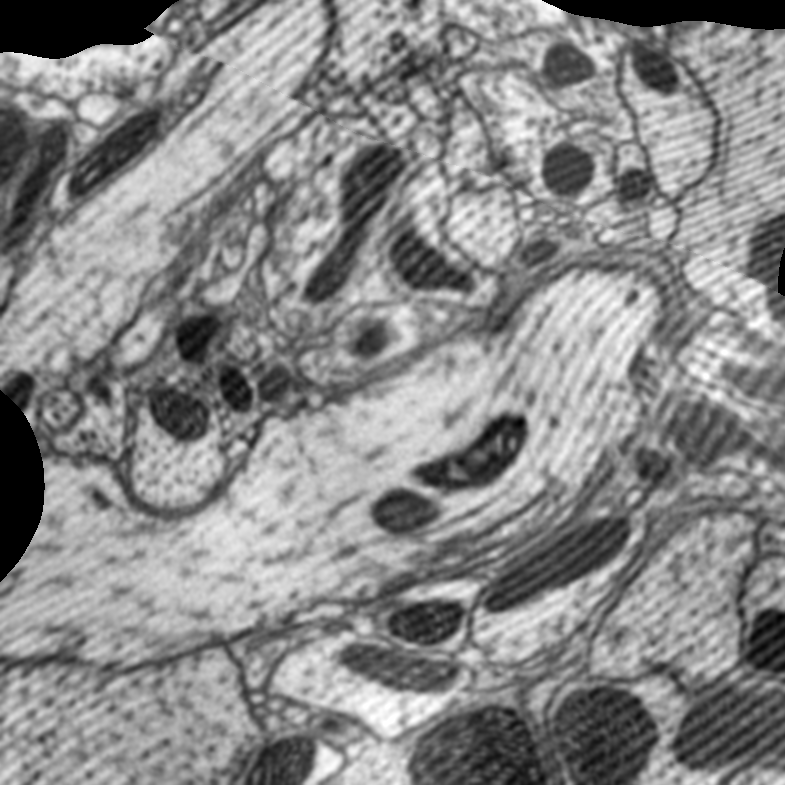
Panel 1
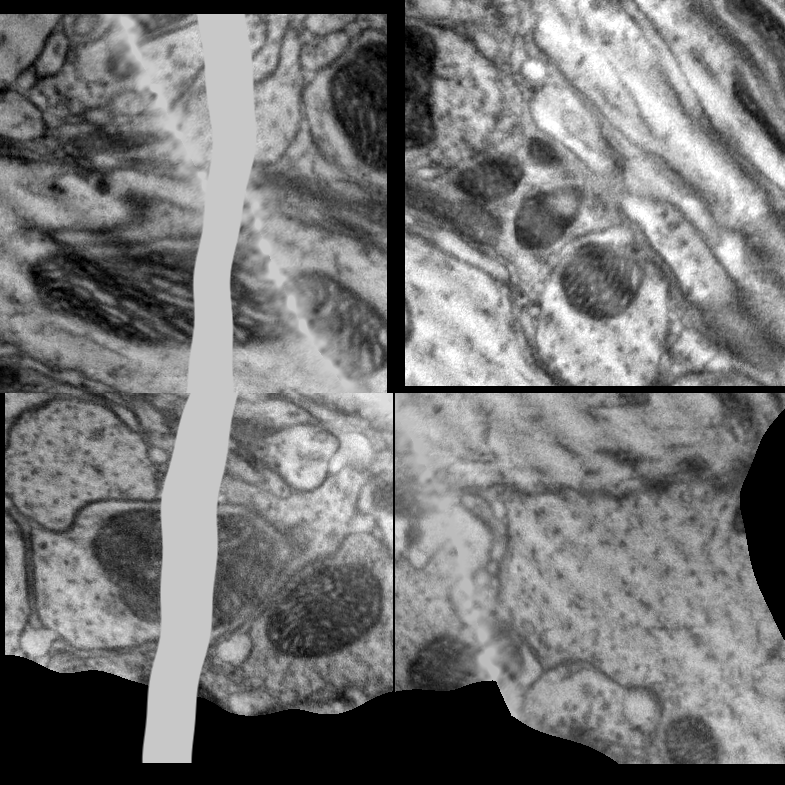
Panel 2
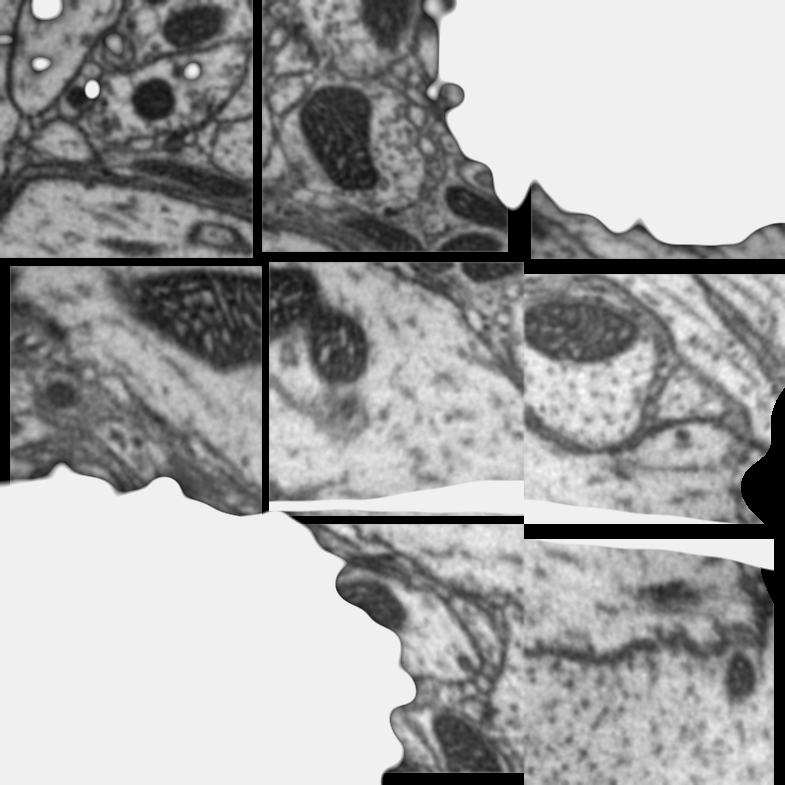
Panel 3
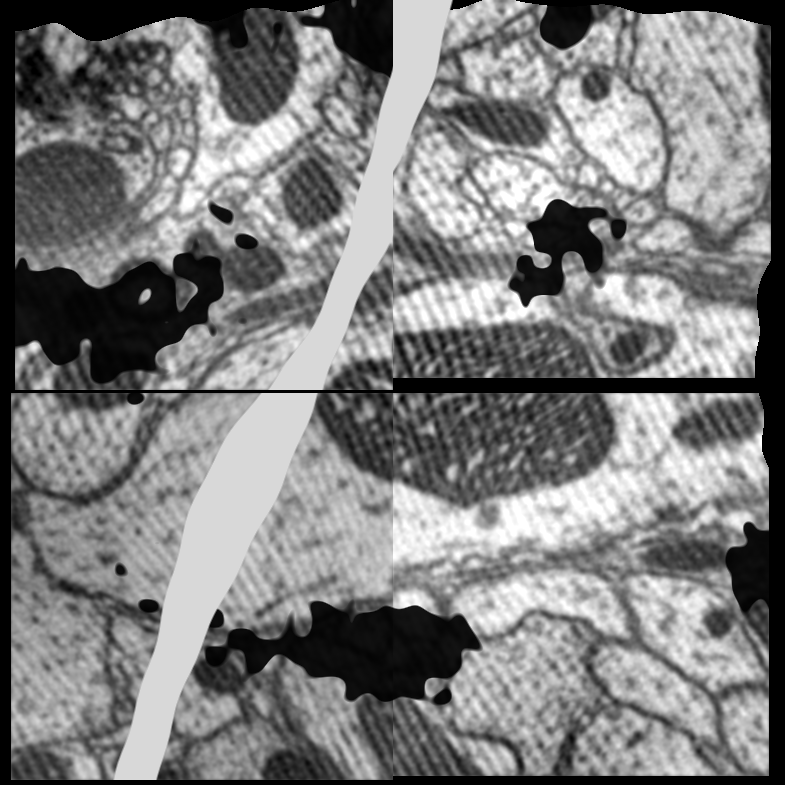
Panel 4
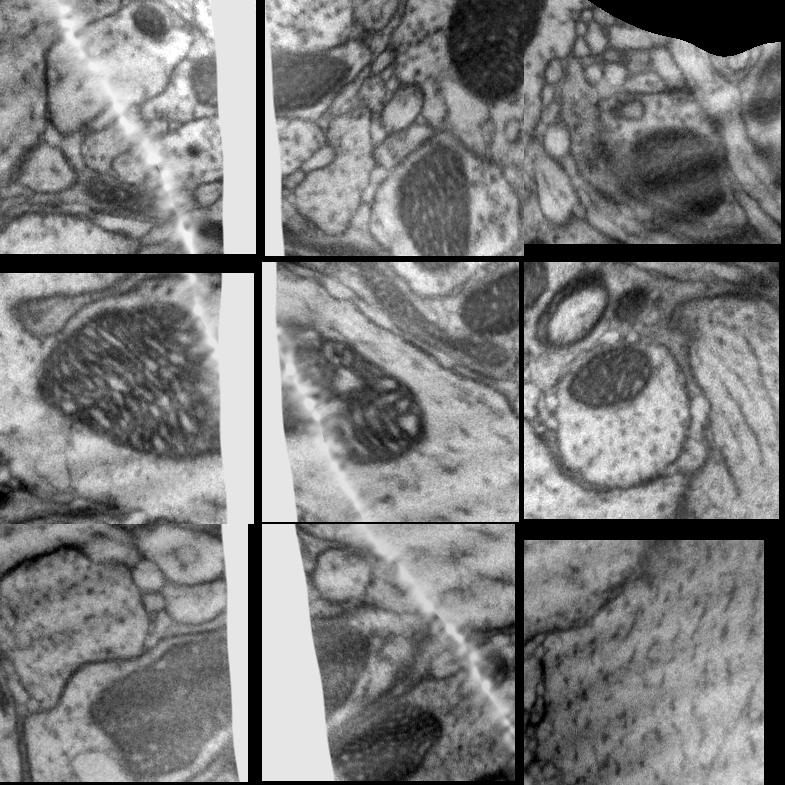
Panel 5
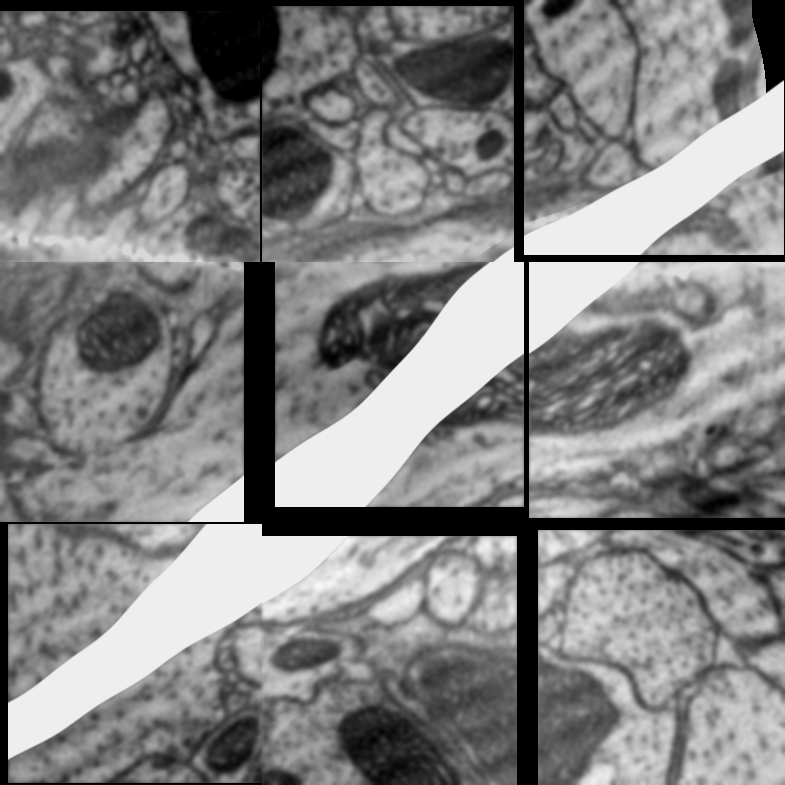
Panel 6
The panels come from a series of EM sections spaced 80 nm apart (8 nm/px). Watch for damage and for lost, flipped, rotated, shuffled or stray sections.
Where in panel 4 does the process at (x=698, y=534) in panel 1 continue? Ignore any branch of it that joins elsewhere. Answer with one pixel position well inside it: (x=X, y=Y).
(x=530, y=689)

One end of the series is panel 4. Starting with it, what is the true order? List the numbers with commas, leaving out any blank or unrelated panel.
4, 5, 6, 2, 3, 1

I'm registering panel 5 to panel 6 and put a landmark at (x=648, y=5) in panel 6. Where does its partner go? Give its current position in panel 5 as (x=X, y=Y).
(x=36, y=8)

